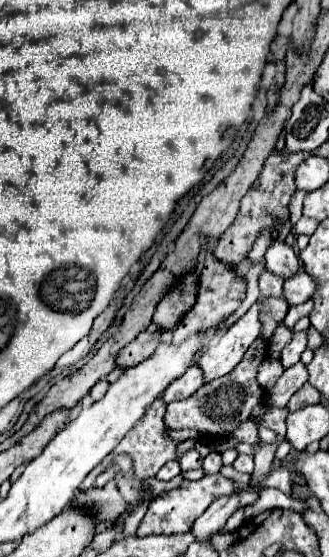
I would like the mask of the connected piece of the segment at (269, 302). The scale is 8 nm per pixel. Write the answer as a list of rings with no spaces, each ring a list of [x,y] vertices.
[[[263,297],[261,301],[263,301],[263,309],[261,309],[261,325],[263,325],[261,337],[265,339],[269,347],[277,325],[283,323],[285,315],[289,311],[289,305],[281,297]]]

